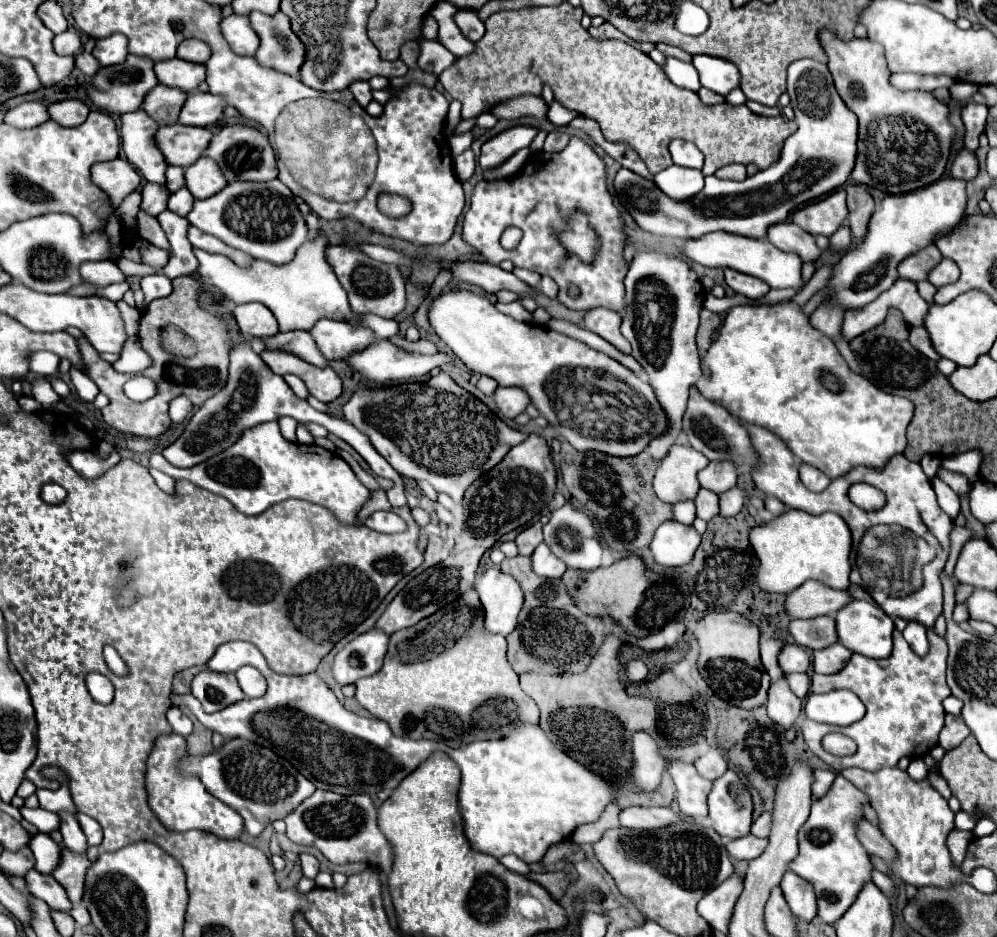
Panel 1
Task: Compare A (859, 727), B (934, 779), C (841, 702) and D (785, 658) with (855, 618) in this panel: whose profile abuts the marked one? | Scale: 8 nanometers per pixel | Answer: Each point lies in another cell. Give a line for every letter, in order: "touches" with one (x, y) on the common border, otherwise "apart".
A: touches (878, 658)
B: apart
C: apart
D: apart

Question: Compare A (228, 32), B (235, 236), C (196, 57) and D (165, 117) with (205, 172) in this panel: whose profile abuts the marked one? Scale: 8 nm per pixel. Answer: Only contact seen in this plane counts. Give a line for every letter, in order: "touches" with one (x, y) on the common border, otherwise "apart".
A: apart
B: touches (211, 195)
C: apart
D: apart

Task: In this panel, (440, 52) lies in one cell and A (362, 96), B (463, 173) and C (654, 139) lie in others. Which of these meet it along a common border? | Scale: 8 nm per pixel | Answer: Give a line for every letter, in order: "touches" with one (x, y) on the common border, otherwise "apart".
A: apart
B: apart
C: touches (447, 67)

